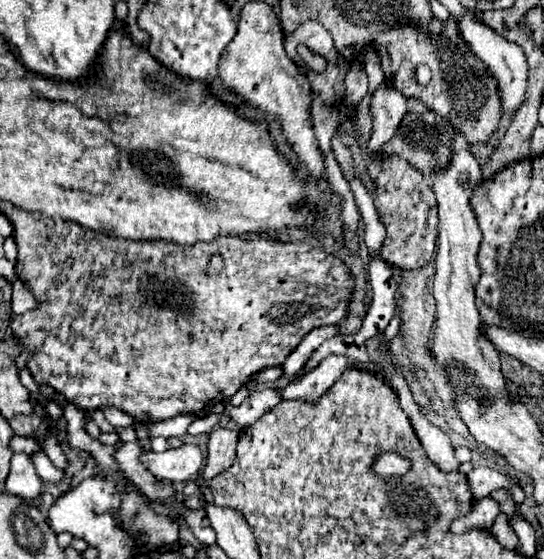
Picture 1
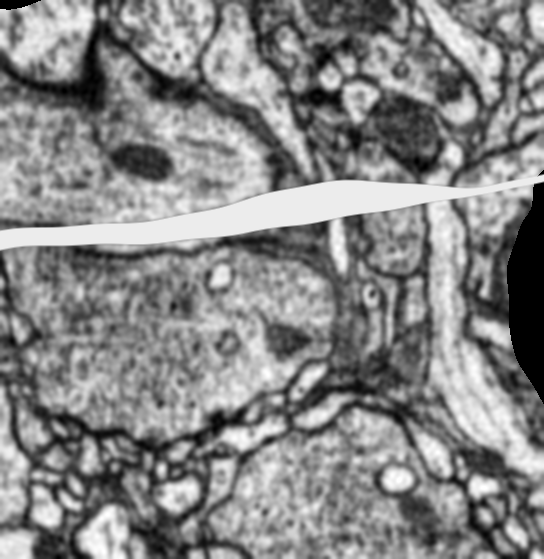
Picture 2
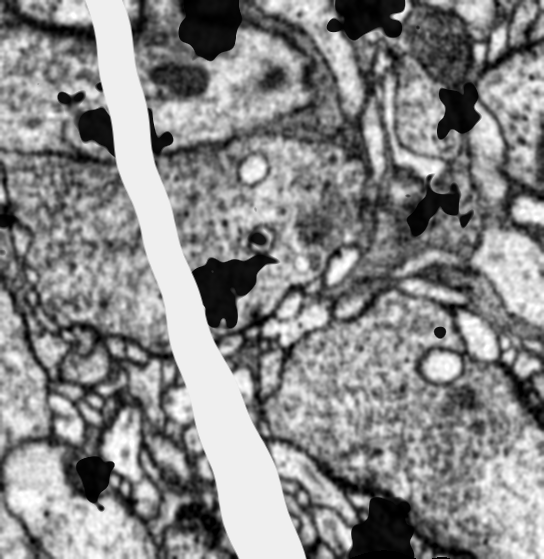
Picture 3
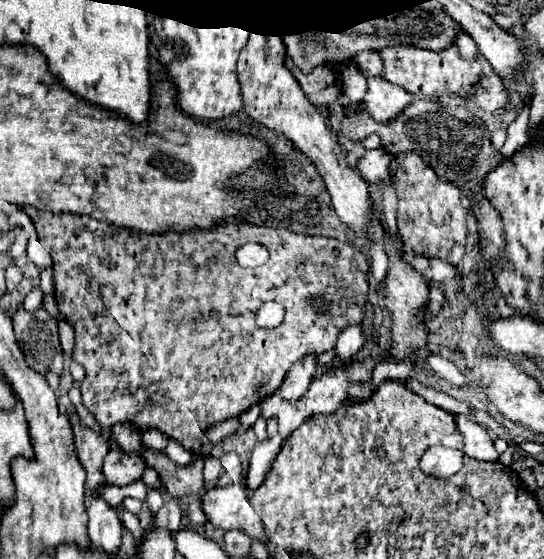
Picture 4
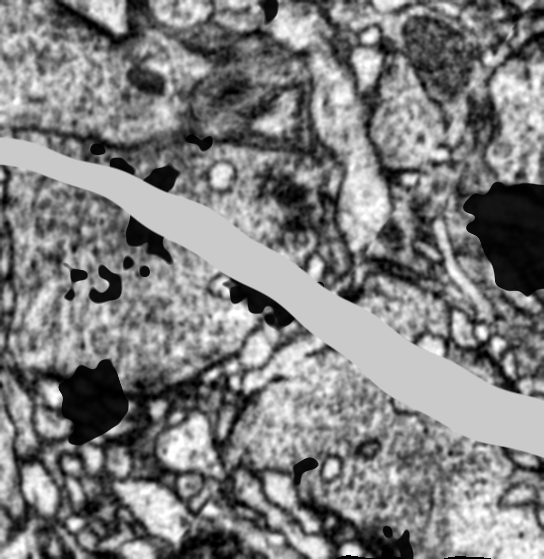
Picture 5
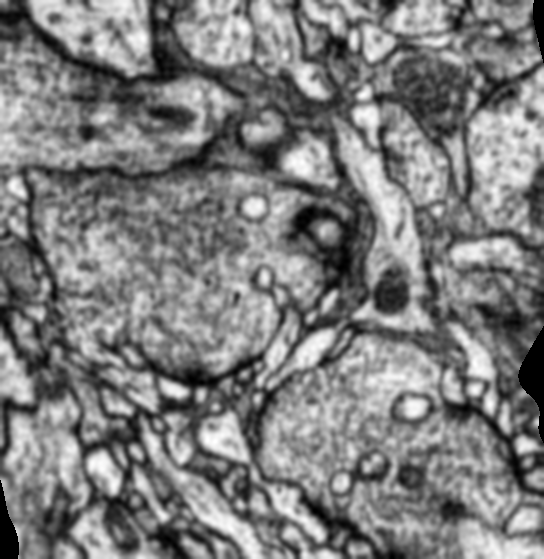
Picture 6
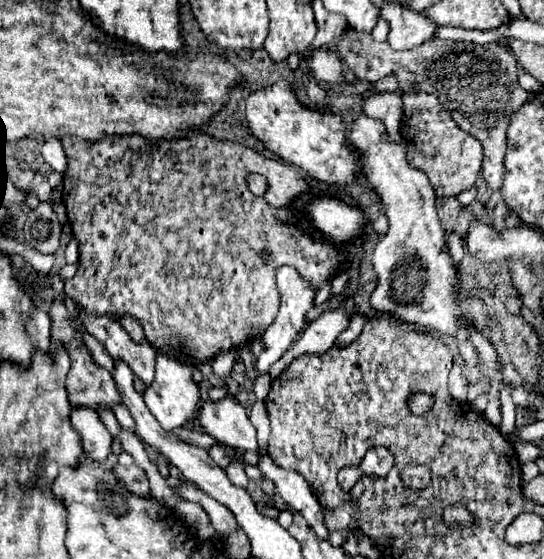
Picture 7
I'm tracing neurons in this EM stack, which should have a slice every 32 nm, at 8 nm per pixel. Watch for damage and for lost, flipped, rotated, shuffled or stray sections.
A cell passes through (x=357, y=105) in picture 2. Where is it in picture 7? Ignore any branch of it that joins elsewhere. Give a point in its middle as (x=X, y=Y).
(x=411, y=29)

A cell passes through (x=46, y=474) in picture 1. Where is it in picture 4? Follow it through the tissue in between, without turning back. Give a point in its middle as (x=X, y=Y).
(x=129, y=521)

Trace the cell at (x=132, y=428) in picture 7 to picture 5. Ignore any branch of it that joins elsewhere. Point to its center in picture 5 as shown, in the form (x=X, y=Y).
(x=72, y=465)

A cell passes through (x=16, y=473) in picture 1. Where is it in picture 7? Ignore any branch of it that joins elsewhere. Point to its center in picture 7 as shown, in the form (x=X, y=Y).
(x=97, y=441)

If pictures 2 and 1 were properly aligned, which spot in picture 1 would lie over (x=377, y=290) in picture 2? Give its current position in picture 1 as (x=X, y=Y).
(x=386, y=274)

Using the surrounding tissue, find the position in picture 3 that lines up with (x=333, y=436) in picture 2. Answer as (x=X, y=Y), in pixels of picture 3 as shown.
(x=370, y=324)

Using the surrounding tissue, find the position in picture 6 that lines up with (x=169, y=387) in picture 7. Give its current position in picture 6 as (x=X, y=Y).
(x=171, y=406)

